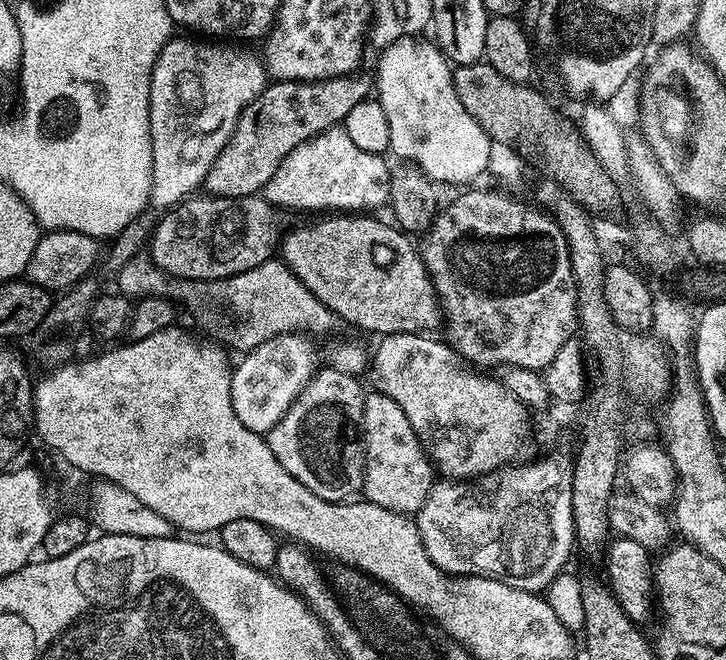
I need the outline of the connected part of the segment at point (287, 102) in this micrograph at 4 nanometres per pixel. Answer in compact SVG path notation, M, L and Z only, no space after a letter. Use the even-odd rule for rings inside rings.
M371 75L339 76L329 80L278 80L269 83L242 110L226 146L214 158L214 166L206 174L202 188L209 196L242 198L263 193L274 178L274 170L282 166L286 154L312 136L328 128L343 125L346 114L358 106L358 102L369 99L374 92Z

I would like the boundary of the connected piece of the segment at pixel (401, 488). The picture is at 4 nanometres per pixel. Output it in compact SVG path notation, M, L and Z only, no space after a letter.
M375 390L369 391L364 397L362 447L363 499L374 506L382 506L386 510L394 510L407 517L419 512L422 502L426 502L426 494L434 483L434 465L418 442L410 422L406 422L406 414L402 414L398 402Z

